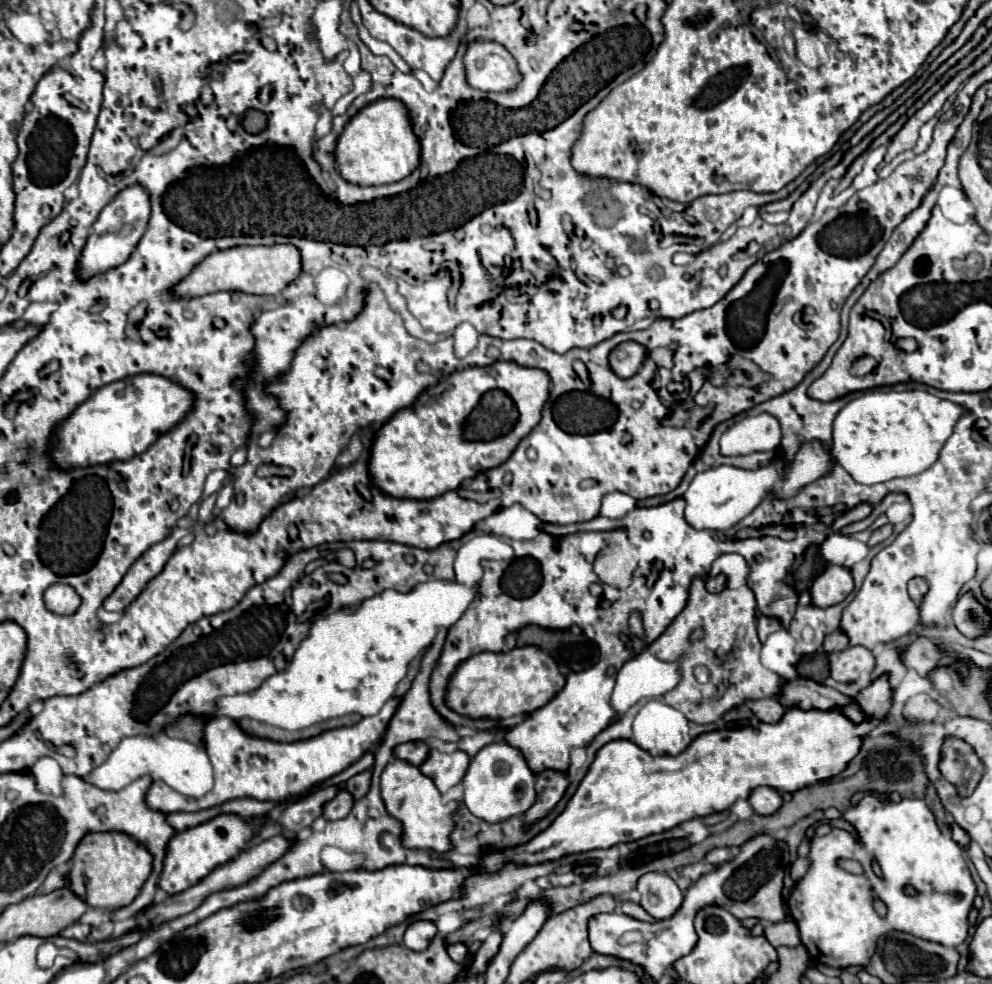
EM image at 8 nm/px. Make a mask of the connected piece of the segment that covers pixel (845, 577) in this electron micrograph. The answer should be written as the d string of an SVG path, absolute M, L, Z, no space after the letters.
M828 566L812 584L810 596L812 604L818 608L828 608L842 602L854 590L850 570L842 566Z

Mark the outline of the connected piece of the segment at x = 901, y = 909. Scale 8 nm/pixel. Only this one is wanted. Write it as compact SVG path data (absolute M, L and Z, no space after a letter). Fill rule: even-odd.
M864 796L864 798L860 800L860 804L858 804L858 806L850 806L850 808L844 812L842 818L844 818L846 822L850 822L850 824L854 826L856 834L858 834L858 842L856 842L858 846L856 846L856 850L854 850L854 852L842 852L842 858L854 858L854 860L858 860L858 862L862 864L862 870L864 870L864 872L862 872L860 876L848 874L848 872L844 872L842 868L838 868L836 862L834 862L834 868L822 868L822 878L820 878L820 880L814 878L812 872L810 872L806 878L802 878L802 880L794 886L794 890L792 890L790 898L788 898L790 914L792 914L794 922L796 922L798 930L800 930L802 944L806 946L806 950L808 950L812 962L816 962L816 964L826 964L826 966L834 966L834 968L862 966L862 964L866 964L866 960L870 960L870 952L874 952L874 944L876 944L878 936L882 936L882 934L886 934L886 932L890 932L890 930L908 932L908 934L912 934L912 936L918 936L918 938L930 940L930 942L938 942L938 944L942 944L942 946L952 946L952 948L954 948L954 946L960 946L960 944L966 940L966 936L968 936L968 912L970 912L972 900L974 900L974 896L976 896L976 886L974 886L974 882L972 882L972 878L970 878L964 852L960 850L960 846L958 846L954 840L942 836L942 832L940 832L940 828L938 828L938 824L936 824L936 818L934 818L934 814L930 812L930 808L926 806L926 802L914 798L914 800L900 800L898 804L896 804L896 802L882 804L882 802L880 802L878 798L874 798L874 796ZM872 860L876 860L878 870L874 870ZM874 898L880 898L880 900L886 904L888 912L886 912L884 918L880 918L880 916L874 912Z

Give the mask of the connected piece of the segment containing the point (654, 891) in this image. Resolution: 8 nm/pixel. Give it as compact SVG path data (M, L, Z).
M664 872L644 874L638 880L636 890L640 892L640 906L656 920L670 918L680 908L684 898L676 882Z

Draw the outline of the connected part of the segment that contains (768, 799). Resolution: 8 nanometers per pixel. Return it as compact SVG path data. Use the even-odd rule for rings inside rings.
M758 786L748 802L752 804L752 808L756 810L756 814L762 814L762 816L768 816L768 814L774 814L780 806L782 806L782 796L776 788L770 788L770 786Z

